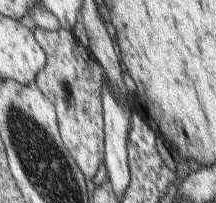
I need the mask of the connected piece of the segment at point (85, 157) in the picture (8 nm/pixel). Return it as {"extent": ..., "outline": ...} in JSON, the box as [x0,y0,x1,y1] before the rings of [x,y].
{"extent":[33,26,112,180],"outline":[[[61,26],[55,31],[37,27],[33,32],[49,56],[46,67],[38,73],[35,84],[55,104],[63,142],[87,180],[93,180],[106,156],[103,88],[105,85],[112,88],[110,77],[92,52],[83,48],[75,31]]]}

